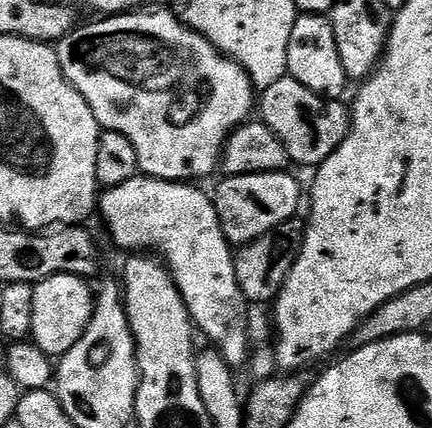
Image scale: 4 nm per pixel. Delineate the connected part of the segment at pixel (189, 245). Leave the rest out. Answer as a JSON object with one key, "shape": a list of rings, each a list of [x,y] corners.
{"shape":[[[138,175],[105,189],[99,197],[99,217],[105,220],[113,241],[125,251],[148,251],[160,255],[165,267],[173,276],[173,282],[183,295],[189,317],[194,326],[209,340],[221,358],[235,371],[249,361],[249,309],[251,302],[239,291],[239,279],[235,279],[235,249],[223,235],[214,198],[209,197],[198,186],[184,181],[164,181],[158,177]]]}

